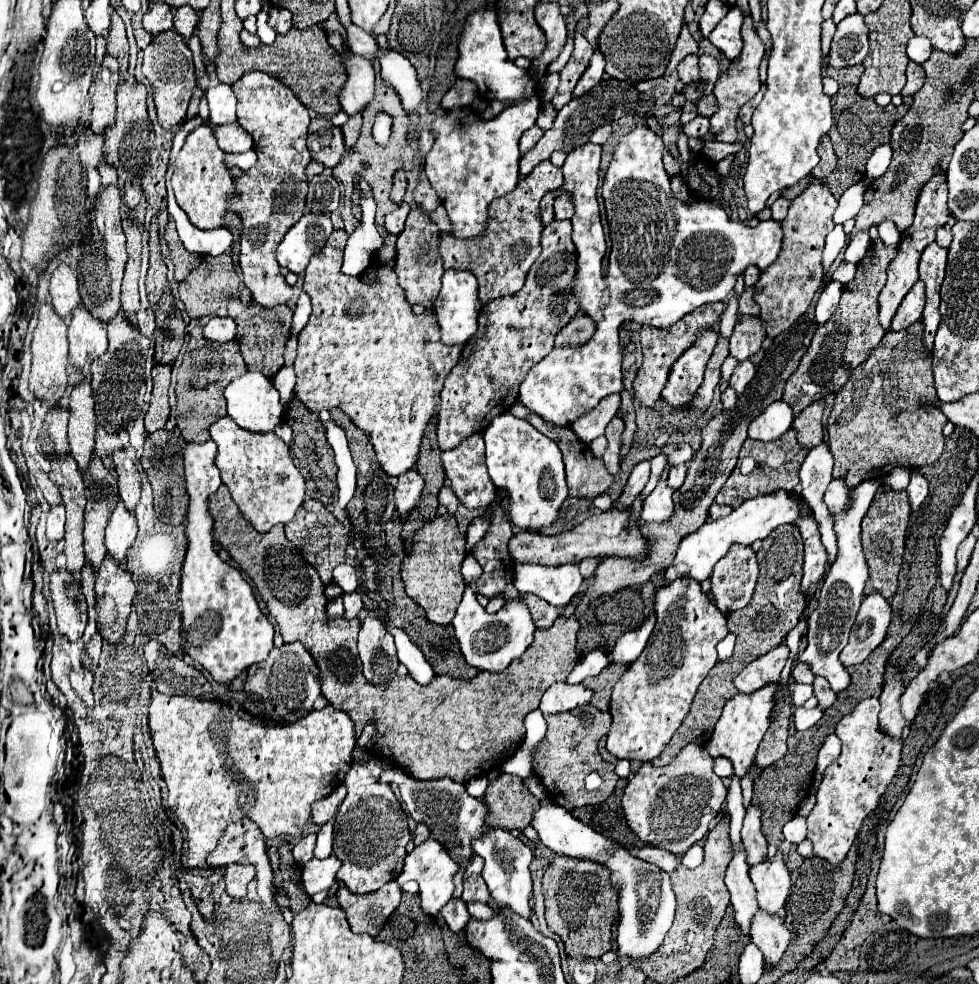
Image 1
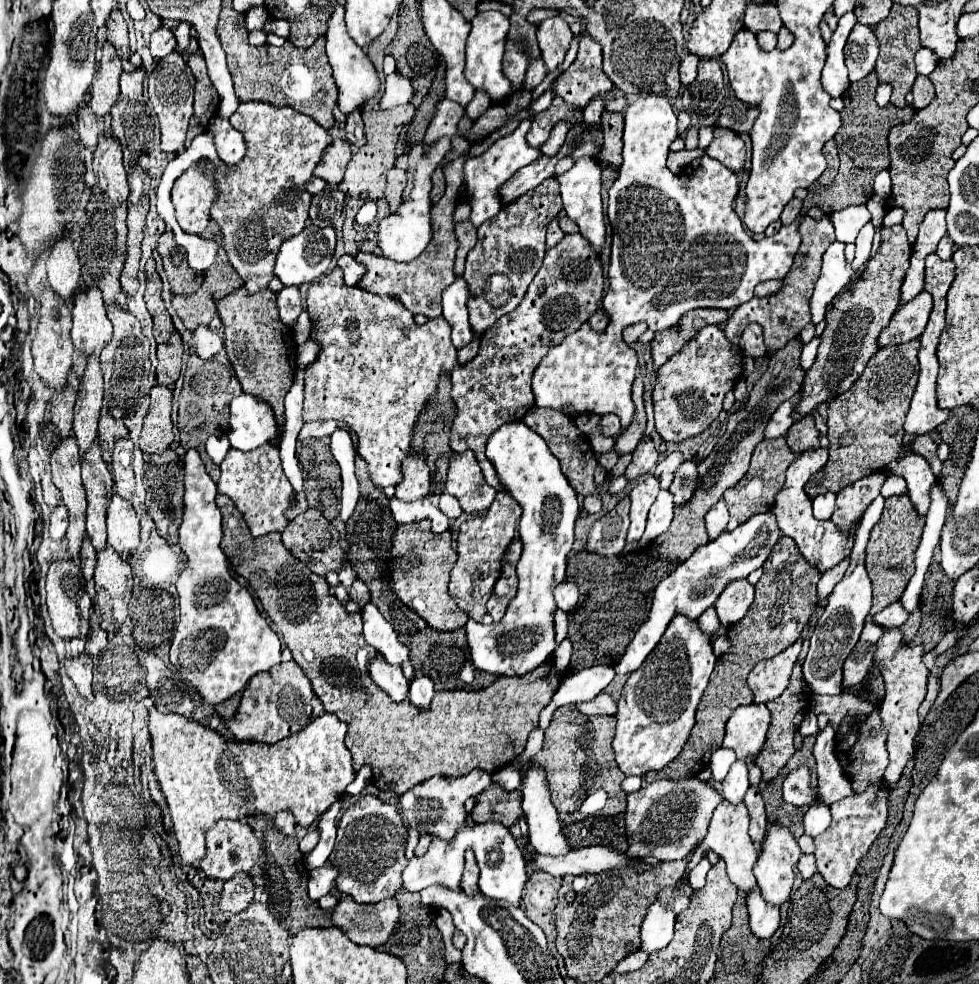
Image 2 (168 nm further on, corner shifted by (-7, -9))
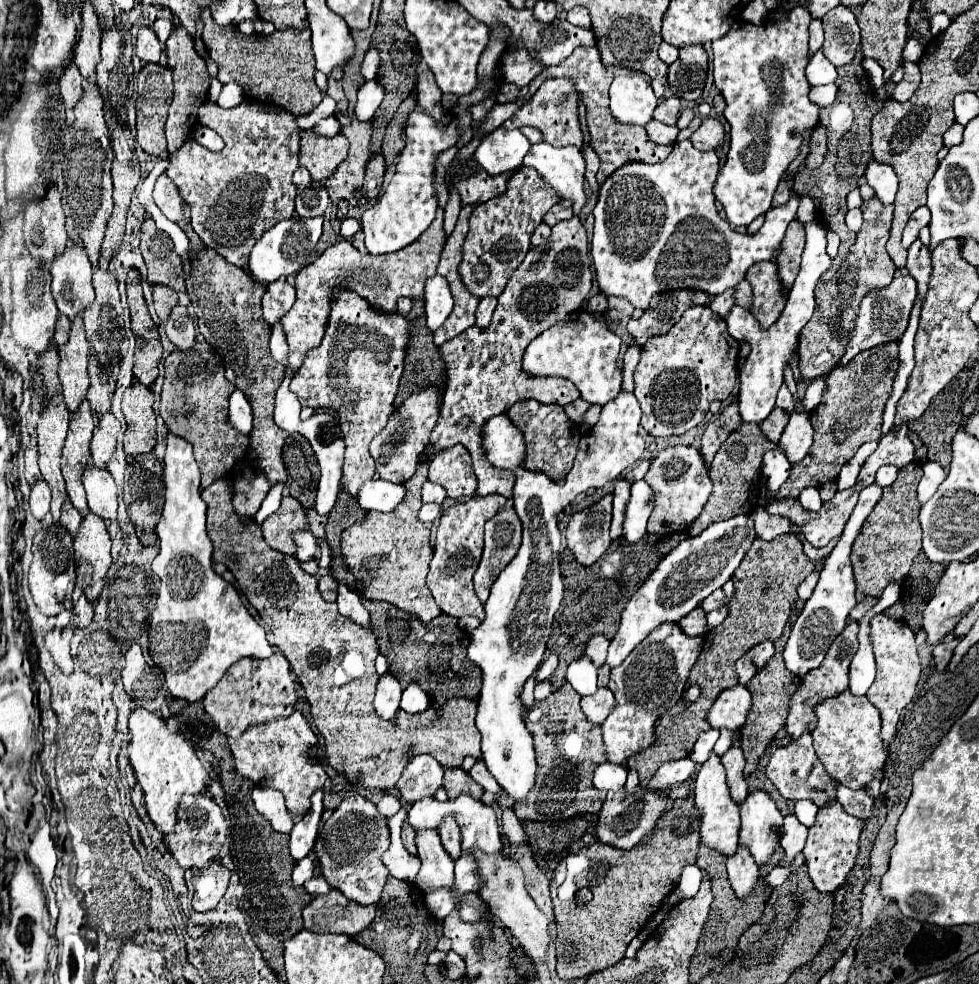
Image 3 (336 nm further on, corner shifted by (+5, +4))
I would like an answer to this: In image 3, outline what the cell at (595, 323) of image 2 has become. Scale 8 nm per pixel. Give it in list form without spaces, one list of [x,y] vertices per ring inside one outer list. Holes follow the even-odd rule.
[[[598,293],[598,295],[594,295],[594,297],[588,301],[588,309],[590,309],[592,313],[606,313],[606,311],[608,311],[606,295],[604,295],[604,293]]]

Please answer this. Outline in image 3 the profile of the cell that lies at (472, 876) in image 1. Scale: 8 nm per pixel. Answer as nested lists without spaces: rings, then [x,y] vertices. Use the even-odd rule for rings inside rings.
[[[444,817],[442,825],[438,827],[440,837],[442,837],[442,845],[444,849],[450,853],[450,857],[456,861],[460,857],[460,829],[458,823],[454,821],[454,817]]]

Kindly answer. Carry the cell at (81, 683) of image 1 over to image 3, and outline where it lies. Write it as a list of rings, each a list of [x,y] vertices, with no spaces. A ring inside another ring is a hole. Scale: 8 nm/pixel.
[[[64,627],[64,629],[52,629],[46,633],[44,643],[46,649],[50,651],[50,655],[54,657],[54,663],[64,671],[64,673],[72,673],[74,661],[70,655],[70,639],[72,639],[72,627]]]

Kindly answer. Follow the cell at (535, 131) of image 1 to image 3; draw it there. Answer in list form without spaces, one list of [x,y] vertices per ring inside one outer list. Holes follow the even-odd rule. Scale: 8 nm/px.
[[[564,77],[546,79],[544,85],[508,121],[504,121],[502,127],[520,129],[520,127],[528,125],[528,127],[538,129],[542,135],[552,135],[552,131],[558,127],[558,121],[560,121],[560,147],[576,145],[580,149],[584,143],[584,137],[582,137],[582,129],[580,129],[580,121],[578,121],[578,101],[580,101],[580,95],[574,87],[574,81],[564,79]]]

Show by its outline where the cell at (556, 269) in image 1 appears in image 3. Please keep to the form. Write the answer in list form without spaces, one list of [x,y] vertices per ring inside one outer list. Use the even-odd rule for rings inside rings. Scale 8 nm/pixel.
[[[574,215],[568,221],[556,223],[544,245],[528,251],[522,265],[506,283],[504,293],[498,297],[498,307],[486,331],[470,327],[440,347],[448,381],[440,419],[430,435],[430,445],[434,453],[454,447],[456,443],[462,443],[468,449],[478,477],[476,495],[484,497],[496,493],[510,499],[514,487],[514,473],[496,469],[486,459],[482,447],[482,425],[490,417],[506,413],[516,401],[522,399],[568,405],[580,397],[578,389],[562,377],[530,377],[522,369],[522,355],[528,343],[538,337],[538,333],[560,323],[568,313],[578,311],[582,301],[588,297],[590,287],[592,273],[586,231],[580,219]]]

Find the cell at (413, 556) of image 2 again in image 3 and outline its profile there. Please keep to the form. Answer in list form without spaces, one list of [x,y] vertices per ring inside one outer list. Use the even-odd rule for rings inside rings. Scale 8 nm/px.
[[[420,463],[414,477],[406,481],[404,501],[392,513],[368,511],[362,521],[344,529],[340,537],[342,561],[356,579],[356,591],[362,593],[364,599],[392,603],[394,607],[416,615],[422,623],[430,623],[442,613],[426,585],[428,563],[432,559],[430,523],[422,523],[418,519],[418,511],[422,507],[420,489],[426,479],[428,463]]]

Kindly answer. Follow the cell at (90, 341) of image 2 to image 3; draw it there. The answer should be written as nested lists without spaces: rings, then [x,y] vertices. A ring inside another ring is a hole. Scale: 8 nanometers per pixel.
[[[68,241],[64,253],[54,257],[52,267],[52,295],[58,311],[74,319],[94,301],[92,265],[82,249],[82,243]]]

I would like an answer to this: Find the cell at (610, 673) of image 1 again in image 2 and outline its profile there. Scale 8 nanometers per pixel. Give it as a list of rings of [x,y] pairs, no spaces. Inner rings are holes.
[[[616,676],[608,686],[606,686],[606,694],[610,694],[614,700],[618,700],[620,698],[620,690],[622,690],[622,686],[624,686],[624,682],[628,680],[628,676]]]

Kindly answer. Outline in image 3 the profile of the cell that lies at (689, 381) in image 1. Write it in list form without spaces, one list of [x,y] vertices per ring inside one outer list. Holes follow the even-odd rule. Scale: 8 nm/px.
[[[708,305],[690,307],[668,333],[650,337],[642,347],[642,357],[634,371],[634,395],[642,407],[640,425],[644,431],[652,437],[674,437],[702,423],[712,401],[726,401],[732,395],[738,377],[738,351],[740,343],[728,335],[726,321],[710,311]]]

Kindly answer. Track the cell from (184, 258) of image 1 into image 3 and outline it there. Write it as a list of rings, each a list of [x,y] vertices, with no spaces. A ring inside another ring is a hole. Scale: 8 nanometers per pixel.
[[[146,219],[140,227],[140,251],[148,267],[150,285],[168,285],[174,291],[184,291],[182,261],[174,253],[170,237],[156,229],[152,219]]]

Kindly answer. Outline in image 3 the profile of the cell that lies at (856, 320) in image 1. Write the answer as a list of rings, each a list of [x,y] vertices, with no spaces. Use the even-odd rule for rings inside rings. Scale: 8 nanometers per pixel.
[[[874,195],[872,199],[864,201],[860,209],[864,215],[864,223],[862,229],[856,233],[856,243],[850,247],[850,253],[836,271],[836,275],[830,281],[816,283],[816,311],[800,333],[800,345],[798,345],[800,373],[802,379],[808,381],[812,377],[830,373],[836,367],[846,347],[846,333],[850,331],[850,327],[854,327],[854,319],[858,315],[858,303],[870,289],[882,289],[890,285],[890,281],[896,275],[896,267],[890,255],[886,253],[886,241],[888,241],[894,205],[882,205]]]

